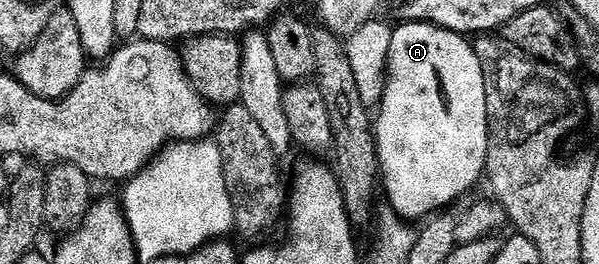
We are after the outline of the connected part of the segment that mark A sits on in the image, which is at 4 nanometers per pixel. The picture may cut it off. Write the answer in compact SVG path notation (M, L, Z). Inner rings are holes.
M420 21L400 24L392 35L392 49L388 55L386 89L381 108L377 113L377 136L379 138L379 164L381 177L385 182L385 193L391 196L390 206L400 217L415 223L418 217L430 218L438 214L446 205L463 197L484 176L487 167L487 147L489 144L489 118L487 115L487 73L480 54L475 52L474 44L464 34L442 29L439 25L426 25Z

